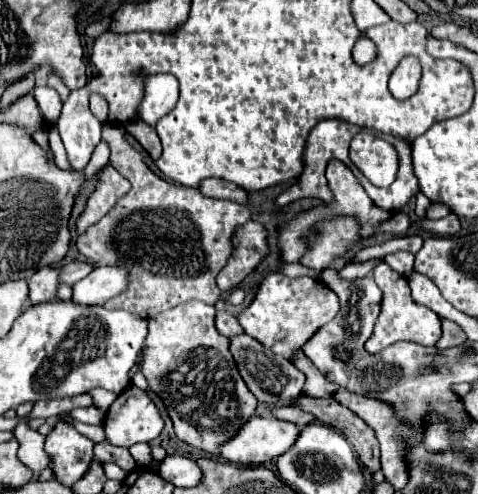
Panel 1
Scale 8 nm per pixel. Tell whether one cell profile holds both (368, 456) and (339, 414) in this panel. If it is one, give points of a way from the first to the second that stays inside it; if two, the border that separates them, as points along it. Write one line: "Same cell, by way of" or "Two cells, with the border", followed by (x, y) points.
Same cell, by way of (356, 435)

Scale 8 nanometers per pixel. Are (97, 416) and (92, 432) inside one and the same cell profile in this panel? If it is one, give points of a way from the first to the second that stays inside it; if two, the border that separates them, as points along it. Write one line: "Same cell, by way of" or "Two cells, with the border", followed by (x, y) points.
Two cells, with the border (83, 423), (96, 426), (103, 426)

